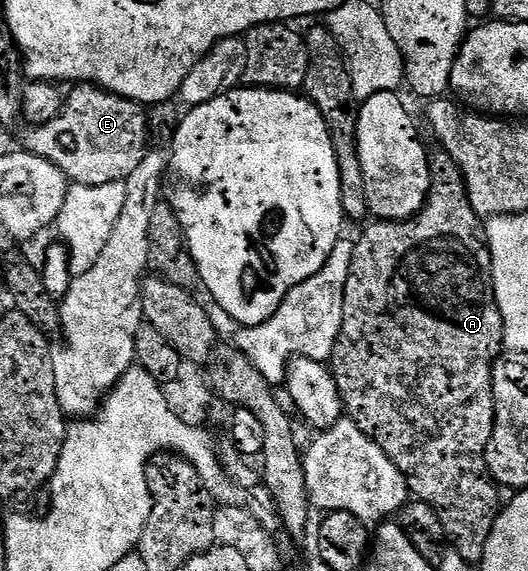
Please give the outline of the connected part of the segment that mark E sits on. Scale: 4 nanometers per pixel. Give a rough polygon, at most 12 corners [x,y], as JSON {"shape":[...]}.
{"shape":[[81,82],[24,151],[74,185],[128,181],[146,105]]}

